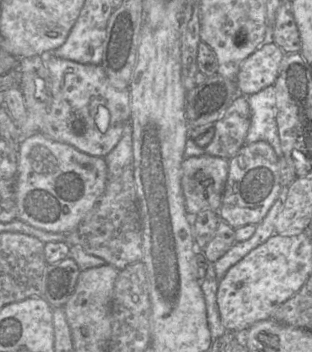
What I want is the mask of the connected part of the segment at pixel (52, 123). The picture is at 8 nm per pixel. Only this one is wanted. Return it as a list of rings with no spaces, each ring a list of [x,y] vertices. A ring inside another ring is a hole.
[[[43,53],[41,57],[51,77],[51,108],[46,114],[27,112],[24,124],[18,128],[21,136],[43,134],[54,141],[72,145],[83,153],[105,157],[117,145],[125,124],[130,121],[129,90],[115,88],[100,64],[81,64],[58,58],[52,53]],[[99,106],[107,108],[110,114],[106,132],[100,132],[94,122]]]

